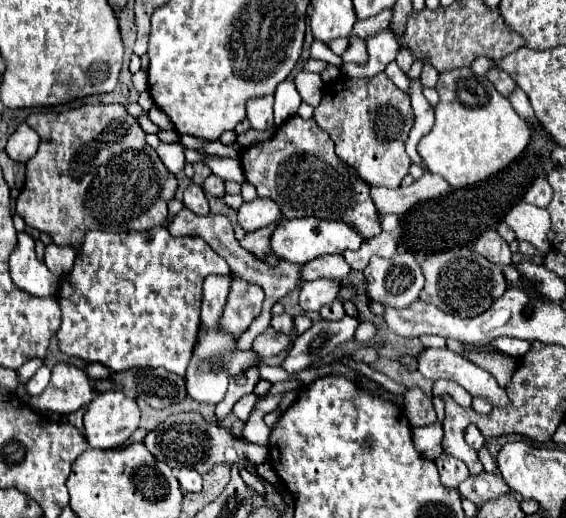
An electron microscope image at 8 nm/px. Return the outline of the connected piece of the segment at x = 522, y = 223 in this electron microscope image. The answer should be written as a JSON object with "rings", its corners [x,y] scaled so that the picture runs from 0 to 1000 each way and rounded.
{"rings":[[[915,390],[894,413],[890,429],[908,444],[915,463],[940,467],[954,486],[972,486],[972,471],[965,463],[965,448],[972,444],[972,413],[965,402]]]}

